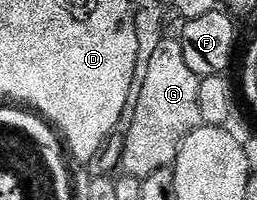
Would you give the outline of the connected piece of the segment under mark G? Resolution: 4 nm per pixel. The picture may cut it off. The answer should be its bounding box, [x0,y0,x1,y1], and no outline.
[124,36,203,179]

